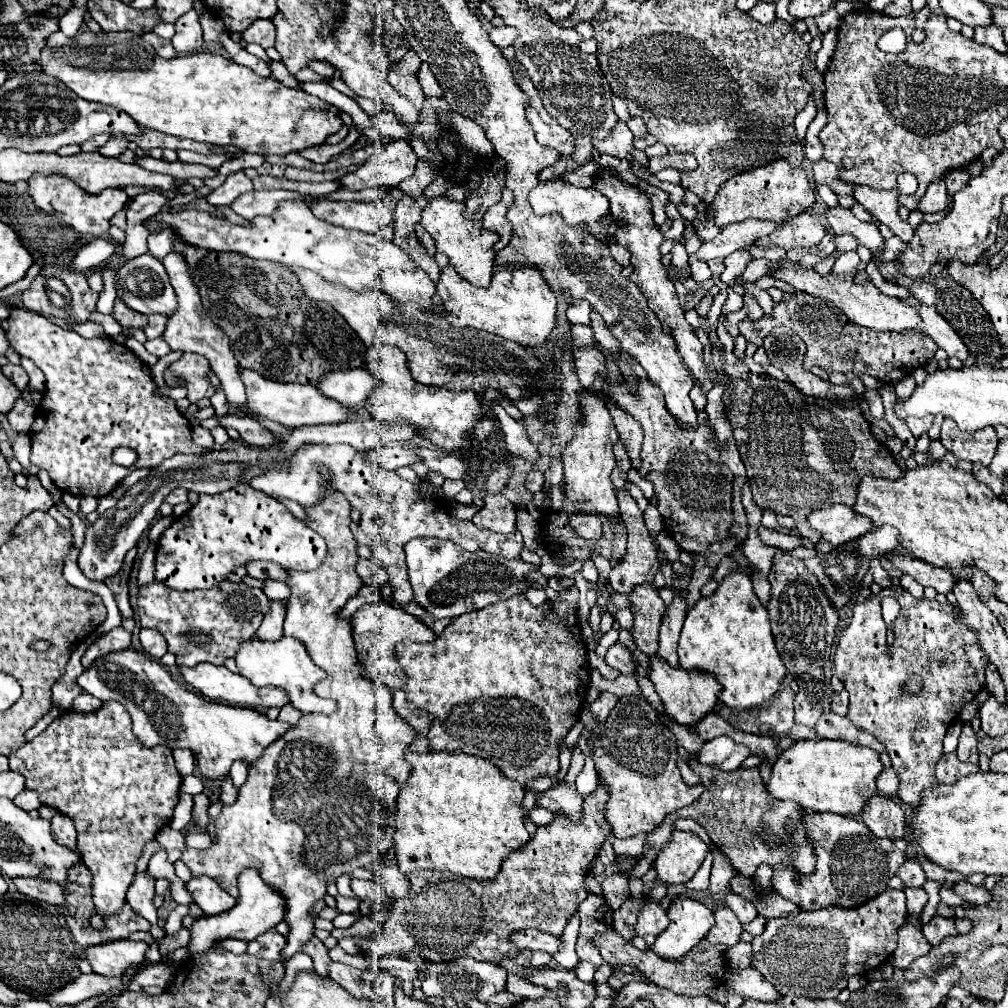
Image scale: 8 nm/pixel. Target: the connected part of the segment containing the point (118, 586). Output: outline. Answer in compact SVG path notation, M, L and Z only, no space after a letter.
M131 549L125 559L123 559L123 569L119 569L119 573L115 577L107 577L105 585L113 591L115 595L115 601L117 601L117 607L121 611L121 617L123 619L131 619L133 617L133 609L129 605L129 589L127 589L127 577L131 573L131 567L133 567L133 559L135 559L135 549Z

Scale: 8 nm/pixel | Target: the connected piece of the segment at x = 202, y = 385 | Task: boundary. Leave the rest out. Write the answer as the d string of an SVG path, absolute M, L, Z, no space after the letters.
M183 353L181 359L171 363L165 369L165 383L169 387L185 387L187 399L191 403L197 403L203 397L211 397L215 393L215 387L207 379L209 361L197 353Z

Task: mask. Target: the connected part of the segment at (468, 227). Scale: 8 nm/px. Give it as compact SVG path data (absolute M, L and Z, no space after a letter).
M445 195L427 199L427 205L423 209L421 225L423 229L433 237L435 247L439 253L445 253L449 257L449 263L455 267L455 271L467 279L469 283L477 287L487 287L493 277L493 245L497 243L499 235L483 229L481 221L469 221L463 217L465 205L447 199Z

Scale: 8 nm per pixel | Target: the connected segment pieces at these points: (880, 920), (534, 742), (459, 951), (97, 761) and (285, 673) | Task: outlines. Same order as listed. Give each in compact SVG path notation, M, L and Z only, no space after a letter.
M887 889L855 909L827 907L769 919L765 931L751 941L751 965L781 995L807 999L837 999L849 975L865 975L889 959L897 947L897 929L905 923L905 893Z
M575 585L567 591L559 591L557 599L545 601L541 607L533 607L525 595L515 595L479 613L453 619L431 643L401 641L395 645L395 657L405 673L403 691L407 701L435 717L427 735L431 751L459 749L467 755L483 757L521 785L529 785L537 777L557 775L557 741L565 737L579 719L591 673L587 645L581 639L577 601L579 589Z
M599 785L597 791L585 799L581 821L569 821L567 817L555 815L551 825L539 827L535 837L531 837L523 849L511 853L511 857L503 861L501 871L491 881L475 881L447 871L409 873L407 877L411 881L411 891L407 899L393 903L389 919L383 925L383 933L377 933L373 939L371 953L393 955L393 957L399 957L403 953L415 953L429 961L451 961L459 957L473 957L473 959L499 963L503 957L513 957L519 951L509 941L509 935L515 931L533 927L543 933L561 937L563 927L567 925L571 913L587 897L587 891L583 887L583 877L587 875L591 861L597 857L601 843L611 831L611 825L605 819L607 797L609 797L607 789Z
M107 701L101 705L101 709L93 711L93 713L87 713L87 715L79 715L75 711L69 711L69 713L63 713L59 715L41 735L37 735L33 741L25 743L19 747L19 751L11 753L9 755L9 767L21 775L25 775L27 783L25 787L27 789L35 789L41 793L41 803L43 805L49 805L49 807L55 807L59 813L63 815L69 815L73 821L75 821L75 827L77 827L77 845L79 845L79 851L83 855L83 863L85 867L91 871L93 875L93 903L95 903L95 909L101 917L111 917L115 913L119 913L119 909L123 909L125 905L125 893L131 885L131 881L135 879L135 863L137 859L141 857L141 851L145 847L147 841L155 839L155 835L173 819L173 811L177 807L177 801L179 801L179 787L181 787L181 775L179 771L175 769L175 761L173 761L173 749L171 747L165 747L165 745L157 745L153 749L149 747L143 747L137 737L131 733L131 717L129 713L125 711L125 707L121 703L115 703L115 701Z
M283 637L279 641L251 639L251 641L241 645L235 661L237 661L239 673L243 677L247 677L253 685L257 685L257 687L275 685L275 687L285 689L287 695L289 695L291 705L295 709L303 711L303 713L325 713L325 715L331 715L335 711L335 701L321 699L313 691L313 685L323 681L325 673L323 673L323 669L319 669L319 665L315 665L311 661L303 641L299 641L295 637Z

